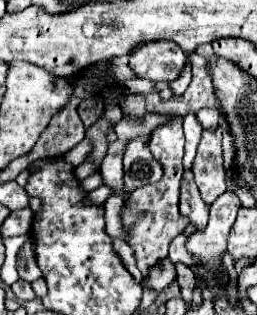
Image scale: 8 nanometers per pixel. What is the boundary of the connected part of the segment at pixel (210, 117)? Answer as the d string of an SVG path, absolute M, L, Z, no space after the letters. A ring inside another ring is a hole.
M201 108L195 116L197 116L197 122L199 122L203 128L213 128L213 124L219 124L217 108Z

